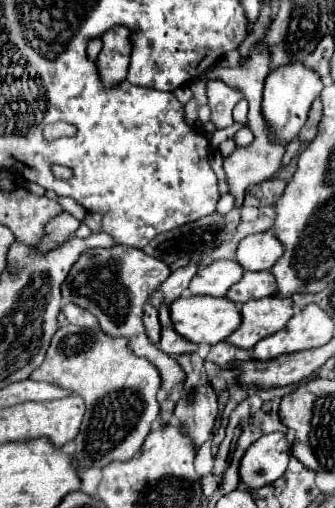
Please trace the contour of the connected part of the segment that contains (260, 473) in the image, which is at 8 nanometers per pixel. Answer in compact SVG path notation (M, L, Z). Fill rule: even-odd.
M273 432L261 436L253 442L239 464L239 480L249 492L273 484L283 476L289 464L287 440L283 432Z

